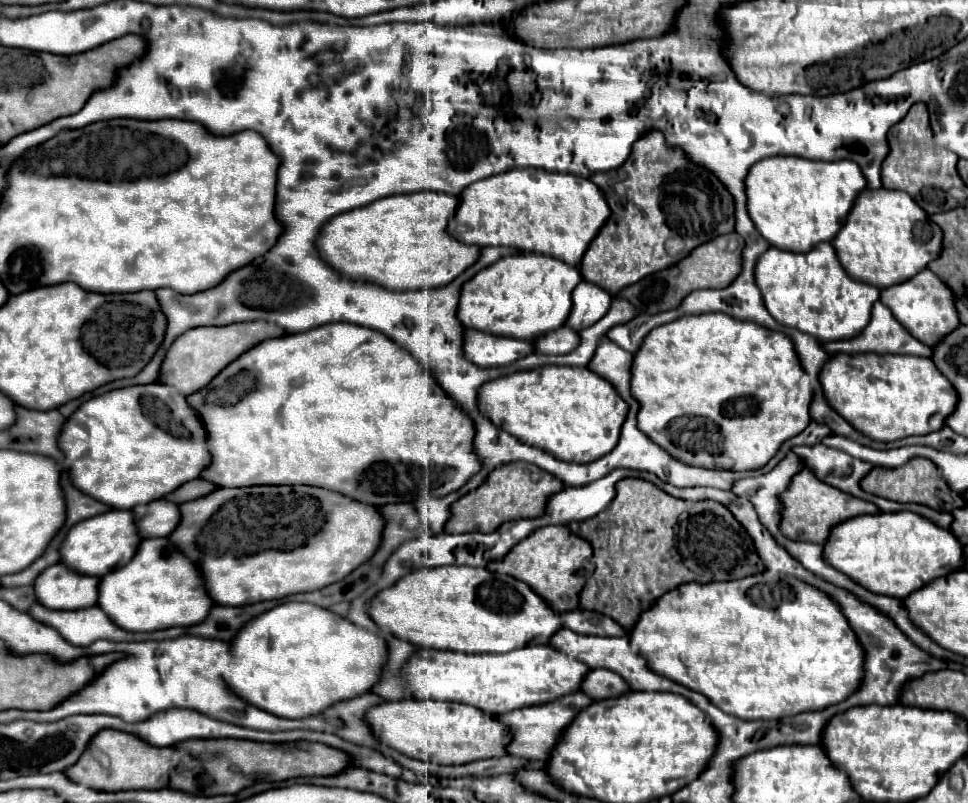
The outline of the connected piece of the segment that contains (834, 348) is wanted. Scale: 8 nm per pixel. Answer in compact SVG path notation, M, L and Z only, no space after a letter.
M877 302L873 306L873 316L863 332L849 340L837 340L825 344L825 352L837 354L859 354L859 352L875 352L875 354L911 354L911 356L931 356L931 348L913 338L891 314L887 306Z

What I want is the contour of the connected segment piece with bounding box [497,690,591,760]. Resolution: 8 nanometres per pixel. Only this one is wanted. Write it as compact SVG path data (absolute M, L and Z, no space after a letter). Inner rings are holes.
M571 692L565 694L549 704L541 704L541 706L533 706L533 708L521 708L521 712L507 712L505 716L497 716L497 720L501 720L501 724L505 724L509 728L509 752L511 756L517 758L527 758L527 760L545 760L551 752L551 748L555 746L559 732L563 732L563 728L577 716L579 710L585 708L585 704L591 704L589 696L585 696L583 692ZM525 738L537 738L537 740L525 740Z

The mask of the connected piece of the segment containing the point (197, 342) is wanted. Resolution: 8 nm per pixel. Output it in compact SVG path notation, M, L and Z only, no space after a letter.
M253 320L253 322L241 322L241 324L229 324L221 328L193 328L185 332L185 336L177 336L177 340L169 346L165 360L161 364L157 380L161 384L169 384L179 388L181 394L191 394L199 388L203 388L221 368L225 368L231 360L235 360L239 354L249 350L253 344L259 344L267 338L279 338L285 332L269 322Z

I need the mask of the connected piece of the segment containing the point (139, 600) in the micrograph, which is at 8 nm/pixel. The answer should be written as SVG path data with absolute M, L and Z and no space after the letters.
M167 538L141 540L133 560L99 580L97 606L127 632L155 632L171 626L193 626L205 620L213 600L207 596L201 572Z

